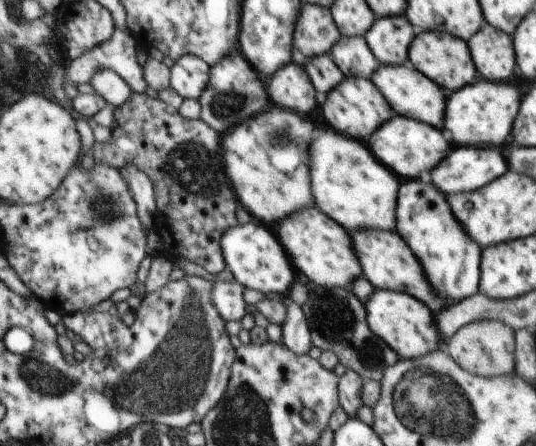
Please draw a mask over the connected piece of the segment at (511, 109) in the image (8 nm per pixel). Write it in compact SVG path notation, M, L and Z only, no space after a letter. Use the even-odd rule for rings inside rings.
M478 78L471 85L448 93L445 101L445 132L451 147L469 145L473 147L499 147L511 133L513 119L517 119L520 108L519 91L507 82L487 81Z

